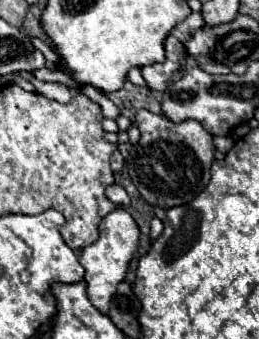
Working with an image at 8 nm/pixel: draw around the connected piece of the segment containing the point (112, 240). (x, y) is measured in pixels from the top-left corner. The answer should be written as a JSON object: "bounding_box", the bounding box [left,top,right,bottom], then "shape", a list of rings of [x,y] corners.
{"bounding_box":[79,208,139,314],"shape":[[[117,208],[111,214],[107,214],[101,224],[99,224],[99,238],[97,242],[89,244],[87,248],[81,250],[79,262],[85,268],[85,282],[87,282],[87,292],[89,300],[99,308],[103,314],[109,310],[109,300],[115,294],[119,282],[125,280],[125,274],[129,270],[131,258],[137,252],[139,246],[139,226],[133,220],[133,216],[125,208]]]}

